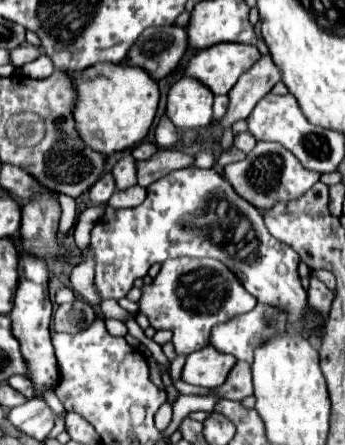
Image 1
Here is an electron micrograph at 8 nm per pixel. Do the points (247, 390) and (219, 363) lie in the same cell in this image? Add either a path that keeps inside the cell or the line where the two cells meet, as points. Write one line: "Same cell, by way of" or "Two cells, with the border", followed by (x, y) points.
Two cells, with the border (210, 389), (222, 386), (225, 383), (227, 376), (229, 376), (229, 374), (231, 373), (233, 366), (235, 366), (235, 364), (238, 361)

